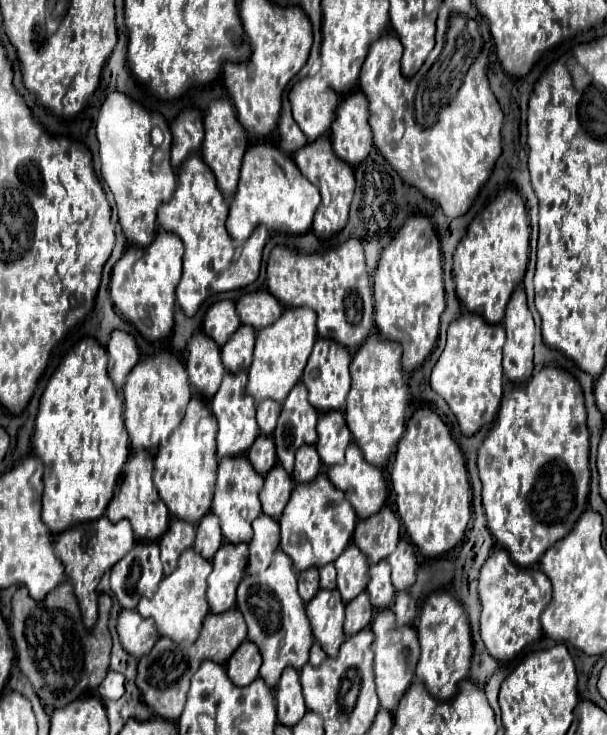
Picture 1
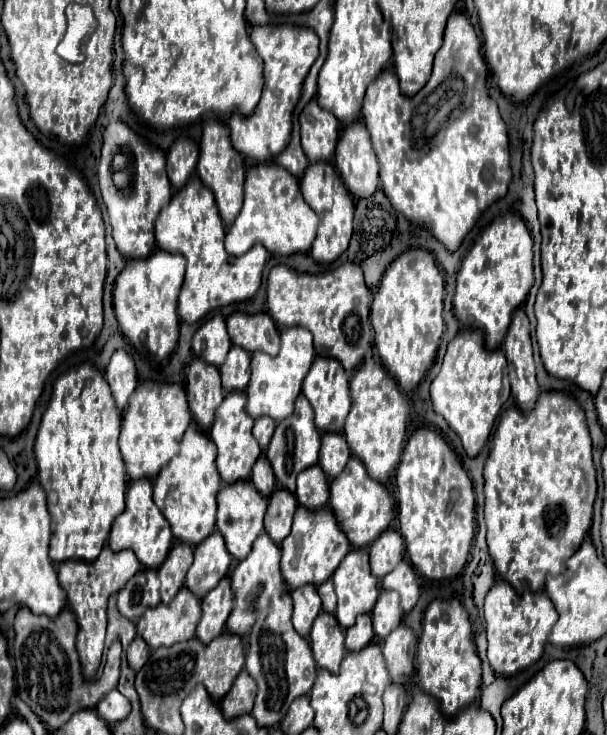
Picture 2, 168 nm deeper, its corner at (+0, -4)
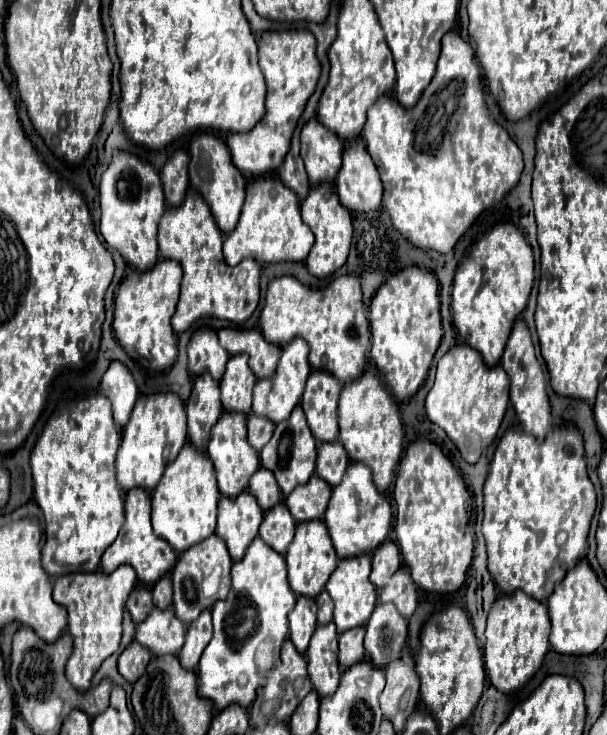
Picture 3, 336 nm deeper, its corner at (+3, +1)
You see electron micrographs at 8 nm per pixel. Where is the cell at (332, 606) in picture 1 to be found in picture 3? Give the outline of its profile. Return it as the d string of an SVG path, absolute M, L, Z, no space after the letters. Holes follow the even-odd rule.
M333 622L325 626L319 624L307 648L309 678L319 696L331 696L339 686L341 666L337 662L337 638Z

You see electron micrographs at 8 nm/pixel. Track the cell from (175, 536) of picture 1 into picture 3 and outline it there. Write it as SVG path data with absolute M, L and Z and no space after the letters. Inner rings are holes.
M165 574L163 578L159 578L153 588L153 602L157 608L169 608L171 606L171 600L173 600L173 592L171 592L171 576Z

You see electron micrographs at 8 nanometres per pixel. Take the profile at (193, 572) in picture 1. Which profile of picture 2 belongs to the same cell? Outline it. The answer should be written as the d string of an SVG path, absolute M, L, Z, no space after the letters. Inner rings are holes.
M182 587L170 605L160 603L140 617L138 635L150 645L150 649L170 647L174 643L192 639L198 621L200 599Z

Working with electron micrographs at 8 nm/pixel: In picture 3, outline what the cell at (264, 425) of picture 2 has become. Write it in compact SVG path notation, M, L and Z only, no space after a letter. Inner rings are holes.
M249 414L249 420L247 420L247 440L249 440L249 444L255 450L261 450L269 442L273 430L275 430L273 422L269 422L267 418Z

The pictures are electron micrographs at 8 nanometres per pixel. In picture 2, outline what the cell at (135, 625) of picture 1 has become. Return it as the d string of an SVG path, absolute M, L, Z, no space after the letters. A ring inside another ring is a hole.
M136 637L128 647L128 665L134 671L140 671L142 665L148 661L148 657L150 657L150 647L144 643L144 639Z

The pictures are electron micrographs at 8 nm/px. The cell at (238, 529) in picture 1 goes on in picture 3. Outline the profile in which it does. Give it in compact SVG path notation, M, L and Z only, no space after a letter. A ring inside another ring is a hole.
M249 490L237 494L237 498L219 500L219 520L215 534L225 540L233 560L241 560L251 540L257 536L259 524L263 520L263 510Z

